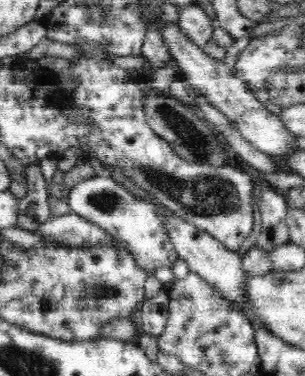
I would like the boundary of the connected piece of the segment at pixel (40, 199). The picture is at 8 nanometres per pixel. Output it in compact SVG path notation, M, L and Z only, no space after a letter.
M26 165L25 171L28 192L18 202L17 228L36 232L37 228L44 225L51 215L46 191L48 183L42 177L40 166Z

